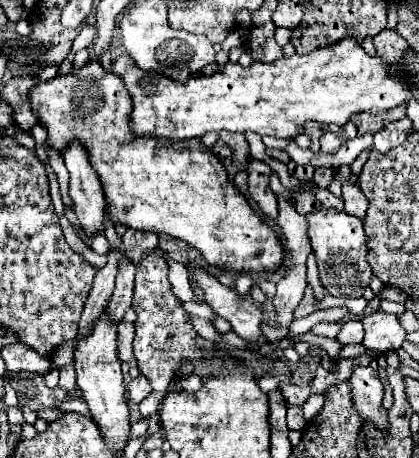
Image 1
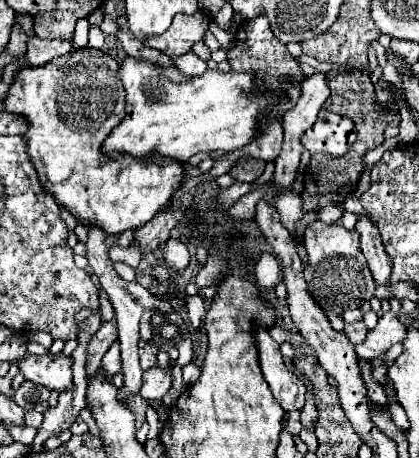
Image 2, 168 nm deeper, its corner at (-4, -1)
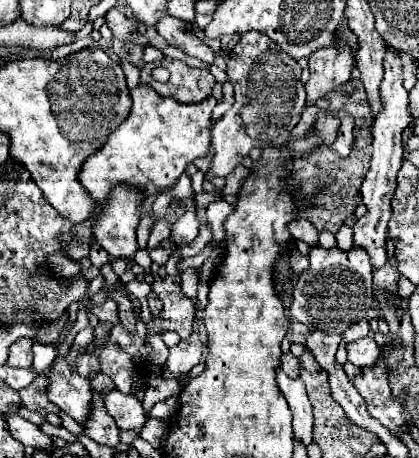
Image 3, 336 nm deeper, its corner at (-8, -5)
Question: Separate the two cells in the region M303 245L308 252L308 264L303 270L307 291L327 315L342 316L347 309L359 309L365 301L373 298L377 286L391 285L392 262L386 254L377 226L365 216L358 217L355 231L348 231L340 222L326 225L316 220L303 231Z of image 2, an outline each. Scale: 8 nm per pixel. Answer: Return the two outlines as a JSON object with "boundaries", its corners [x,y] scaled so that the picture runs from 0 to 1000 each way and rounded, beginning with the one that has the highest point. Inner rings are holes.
{"boundaries":[[[[857,472],[847,502],[857,511],[859,541],[876,566],[893,616],[900,624],[926,627],[933,622],[938,579],[921,555],[900,493],[871,472]]],[[[764,480],[740,487],[723,504],[723,535],[735,550],[735,576],[723,590],[726,614],[733,618],[733,635],[745,646],[776,686],[816,690],[828,675],[857,675],[871,657],[890,651],[900,627],[893,607],[878,585],[876,566],[859,541],[857,511],[847,504],[831,504],[811,485],[778,491]]]]}

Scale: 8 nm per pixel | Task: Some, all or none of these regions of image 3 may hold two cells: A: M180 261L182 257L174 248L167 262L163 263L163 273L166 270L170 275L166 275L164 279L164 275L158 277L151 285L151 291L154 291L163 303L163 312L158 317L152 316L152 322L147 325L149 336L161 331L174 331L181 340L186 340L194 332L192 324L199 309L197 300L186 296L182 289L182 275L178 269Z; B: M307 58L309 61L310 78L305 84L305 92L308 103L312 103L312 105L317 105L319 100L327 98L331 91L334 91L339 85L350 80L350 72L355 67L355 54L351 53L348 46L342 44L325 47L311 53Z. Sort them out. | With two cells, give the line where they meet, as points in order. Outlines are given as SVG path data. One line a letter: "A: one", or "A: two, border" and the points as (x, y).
A: one
B: one

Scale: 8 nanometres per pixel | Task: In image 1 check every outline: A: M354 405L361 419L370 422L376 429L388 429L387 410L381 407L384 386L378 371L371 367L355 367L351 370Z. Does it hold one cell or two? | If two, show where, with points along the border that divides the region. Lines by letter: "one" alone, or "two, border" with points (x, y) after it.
A: one

